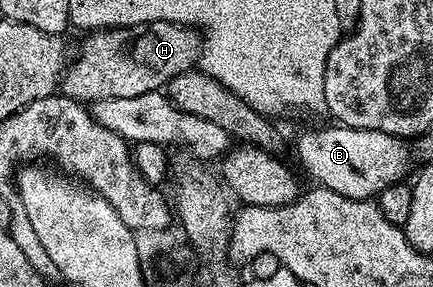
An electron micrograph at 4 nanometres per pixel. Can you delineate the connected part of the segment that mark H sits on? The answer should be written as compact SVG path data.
M149 22L148 24L138 24L132 28L105 28L95 30L90 33L91 36L79 48L79 53L74 53L73 59L68 63L61 81L62 95L69 97L71 100L80 102L94 102L97 100L116 100L117 98L137 98L137 94L149 94L166 89L167 83L175 78L177 74L182 72L190 72L196 67L195 64L199 60L199 36L201 37L200 29L191 28L187 24L174 24L173 22Z

